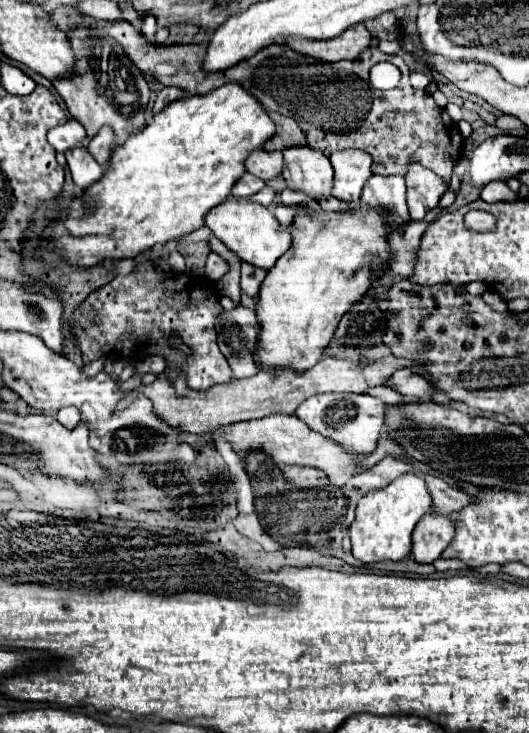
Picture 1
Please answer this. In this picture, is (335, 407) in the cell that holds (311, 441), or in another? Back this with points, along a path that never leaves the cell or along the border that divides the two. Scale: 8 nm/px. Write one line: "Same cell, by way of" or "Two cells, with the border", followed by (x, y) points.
Two cells, with the border (294, 415), (303, 420), (311, 430), (323, 434), (323, 436), (335, 442), (339, 442), (339, 444), (346, 446), (349, 450), (359, 454), (370, 453)

